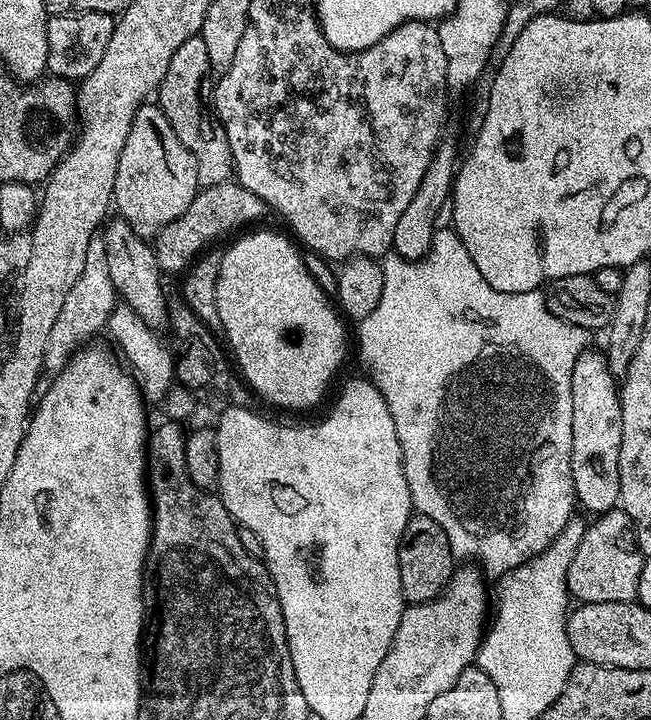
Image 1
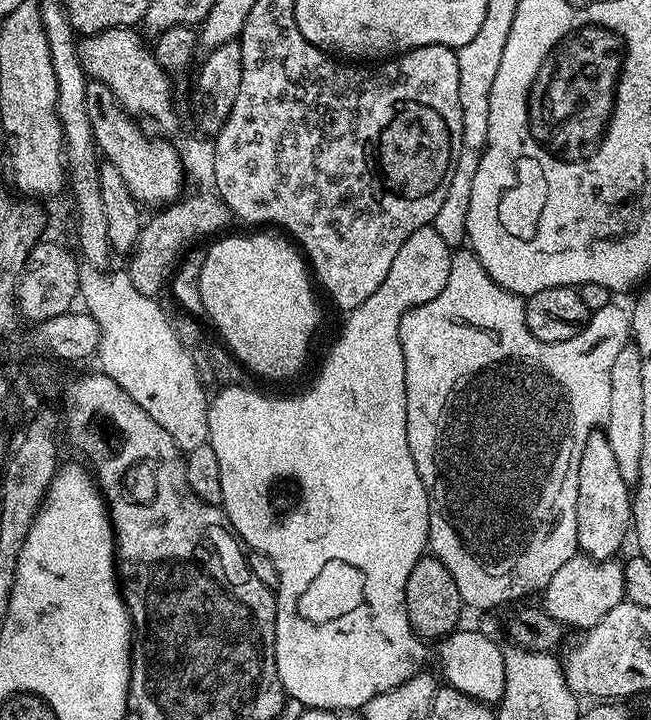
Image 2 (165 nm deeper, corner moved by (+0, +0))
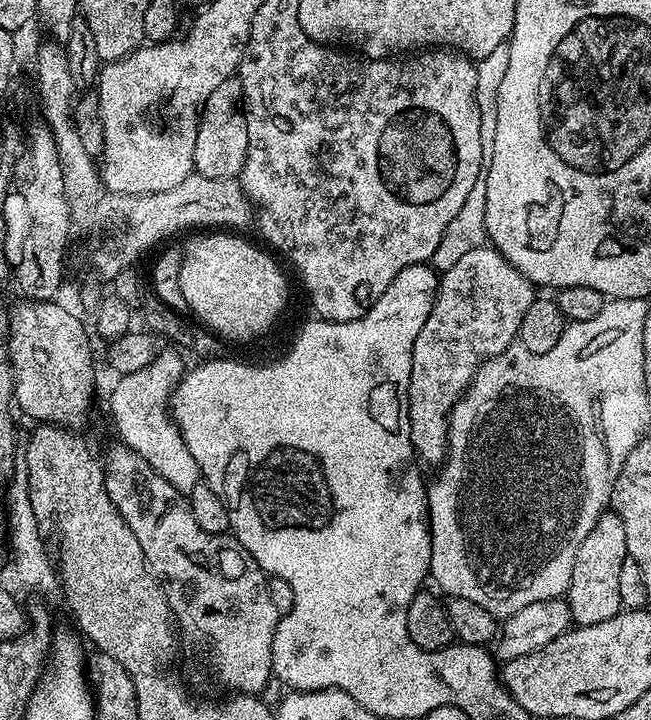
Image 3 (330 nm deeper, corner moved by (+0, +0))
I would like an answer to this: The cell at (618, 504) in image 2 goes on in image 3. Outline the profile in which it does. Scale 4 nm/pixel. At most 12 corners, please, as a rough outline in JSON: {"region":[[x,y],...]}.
{"region":[[605,511],[574,558],[566,599],[577,625],[621,612],[626,529]]}

